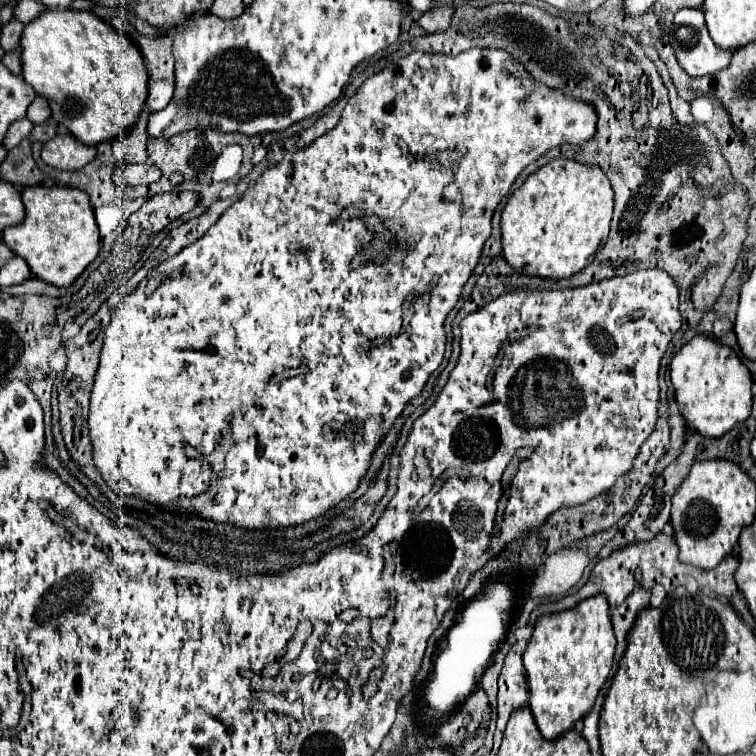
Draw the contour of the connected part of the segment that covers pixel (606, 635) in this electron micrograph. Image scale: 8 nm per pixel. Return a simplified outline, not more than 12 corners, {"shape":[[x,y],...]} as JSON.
{"shape":[[605,595],[543,615],[523,653],[553,741],[593,707],[615,635]]}

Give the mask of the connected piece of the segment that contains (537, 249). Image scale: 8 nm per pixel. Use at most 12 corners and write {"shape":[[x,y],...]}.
{"shape":[[555,159],[501,213],[503,259],[567,279],[605,245],[613,189]]}

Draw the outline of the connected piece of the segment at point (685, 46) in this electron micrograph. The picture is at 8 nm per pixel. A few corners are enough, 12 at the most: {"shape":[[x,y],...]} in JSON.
{"shape":[[679,9],[669,41],[693,77],[717,73],[733,49],[709,37],[701,9]]}

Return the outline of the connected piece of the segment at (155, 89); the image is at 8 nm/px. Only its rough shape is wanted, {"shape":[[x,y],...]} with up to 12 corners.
{"shape":[[173,81],[149,85],[147,111],[159,111],[173,97]]}

